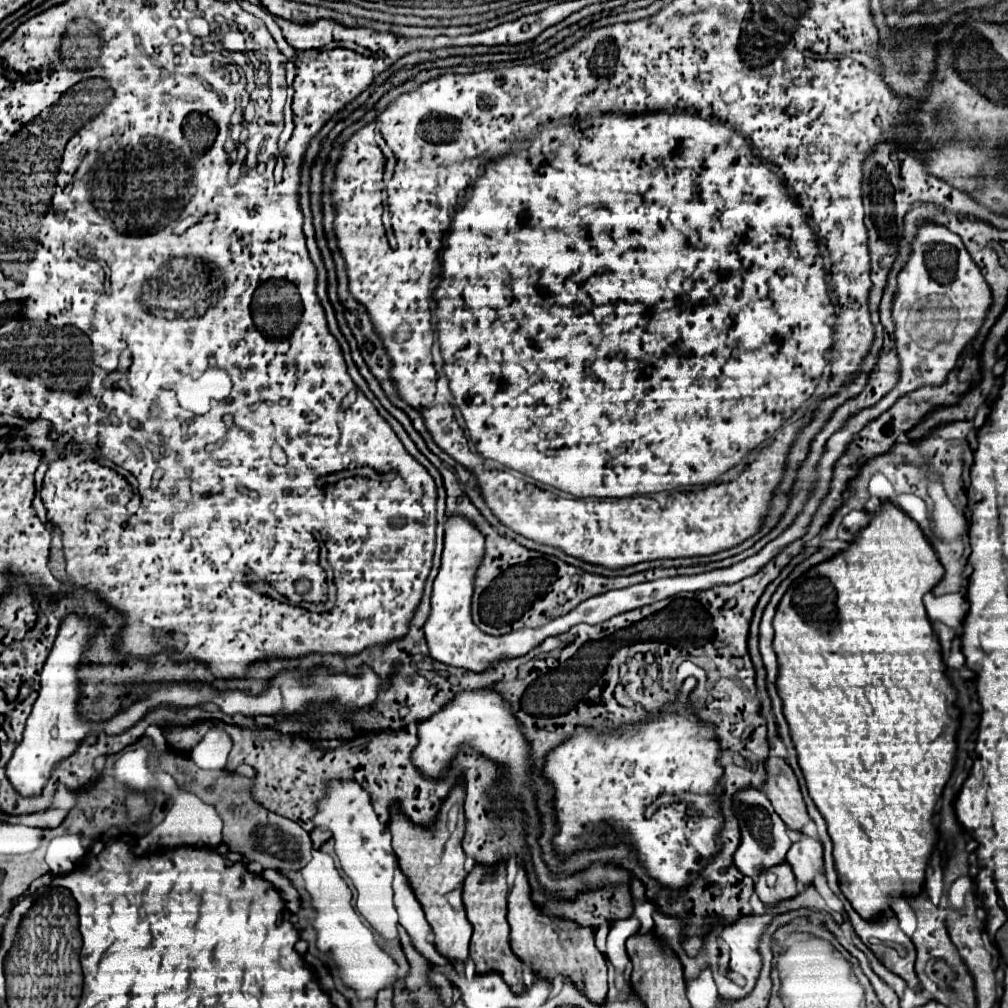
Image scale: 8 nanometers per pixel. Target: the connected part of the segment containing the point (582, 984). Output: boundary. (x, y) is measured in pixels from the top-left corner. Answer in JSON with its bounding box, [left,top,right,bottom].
[507,868,607,1004]

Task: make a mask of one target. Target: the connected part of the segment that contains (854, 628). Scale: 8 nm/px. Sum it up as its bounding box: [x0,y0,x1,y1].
[773,502,961,920]

